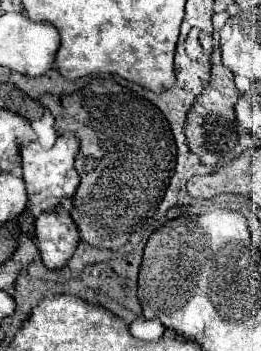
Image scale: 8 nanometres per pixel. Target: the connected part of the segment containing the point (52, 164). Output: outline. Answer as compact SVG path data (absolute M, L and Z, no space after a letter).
M68 131L58 135L52 149L42 149L40 143L26 143L20 147L24 183L26 183L30 203L40 205L42 211L54 211L62 203L62 199L74 197L74 193L80 185L80 175L74 167L74 159L78 155L78 149L80 149L78 137L74 133L68 133Z

